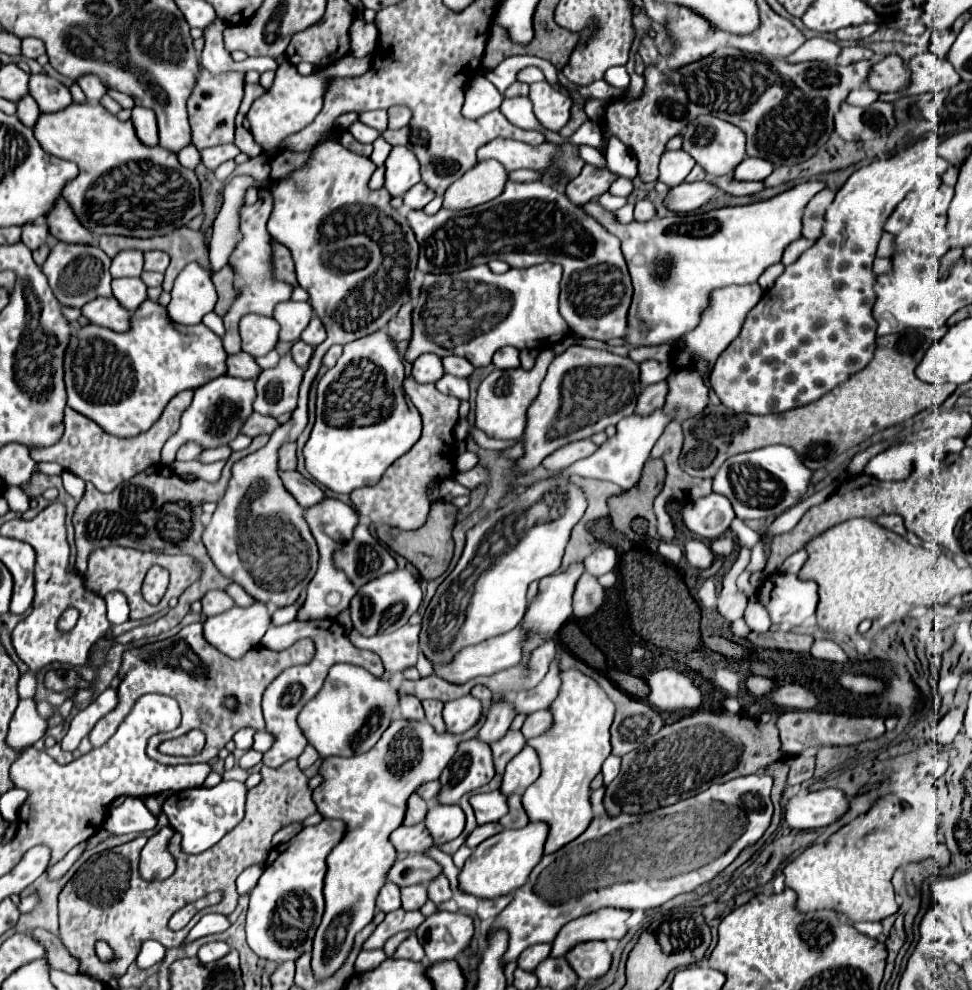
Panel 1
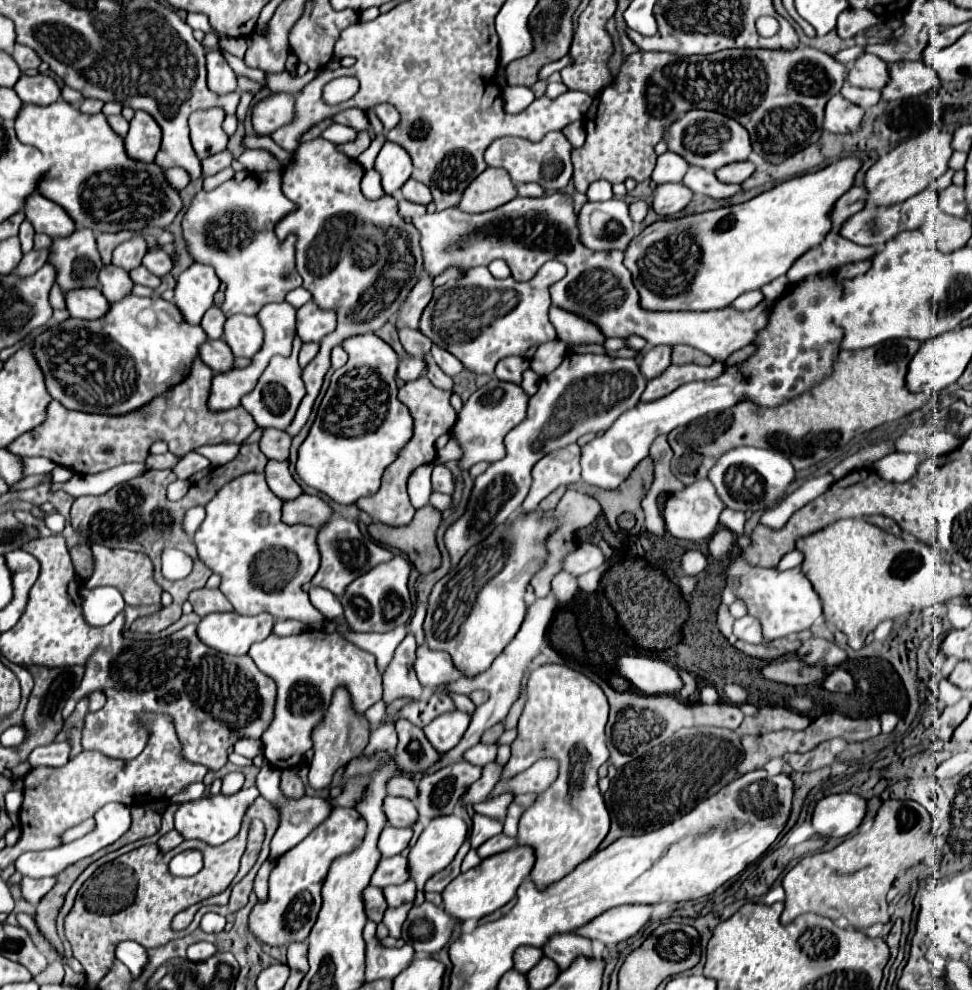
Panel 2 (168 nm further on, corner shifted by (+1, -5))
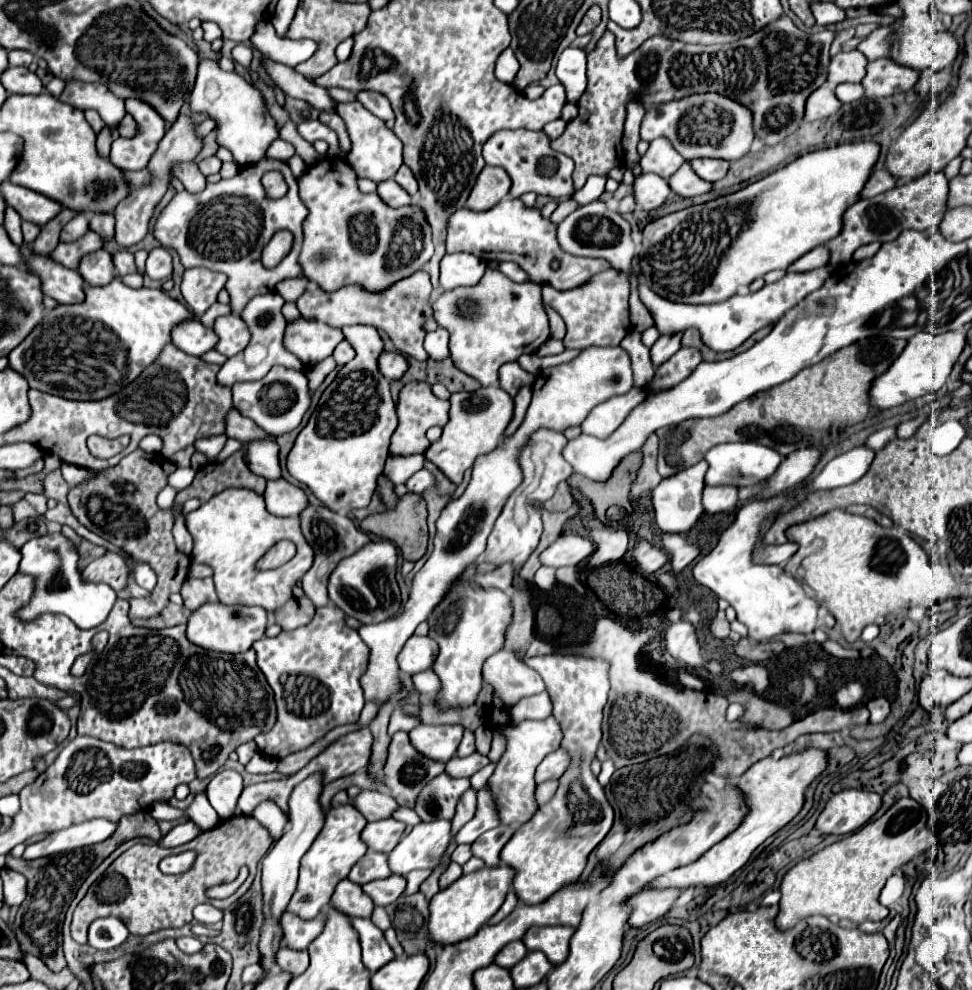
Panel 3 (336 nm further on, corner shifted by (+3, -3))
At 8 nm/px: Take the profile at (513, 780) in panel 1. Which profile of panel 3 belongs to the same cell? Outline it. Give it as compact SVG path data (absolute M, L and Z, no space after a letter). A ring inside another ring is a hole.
M556 749L554 753L550 753L536 769L536 781L548 781L548 779L560 779L564 775L564 771L570 767L570 755L566 749Z

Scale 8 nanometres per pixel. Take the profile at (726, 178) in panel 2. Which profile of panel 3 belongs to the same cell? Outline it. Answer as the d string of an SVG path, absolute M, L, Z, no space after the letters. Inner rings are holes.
M692 159L692 161L690 161L690 167L692 167L692 171L694 171L700 179L714 183L714 181L718 181L718 179L722 179L722 177L726 175L726 171L728 171L728 161Z

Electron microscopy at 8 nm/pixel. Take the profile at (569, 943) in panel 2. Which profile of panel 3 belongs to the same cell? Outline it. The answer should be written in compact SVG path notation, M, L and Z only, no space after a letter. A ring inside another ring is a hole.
M530 927L522 937L528 951L542 951L548 961L558 967L568 957L568 945L574 927Z

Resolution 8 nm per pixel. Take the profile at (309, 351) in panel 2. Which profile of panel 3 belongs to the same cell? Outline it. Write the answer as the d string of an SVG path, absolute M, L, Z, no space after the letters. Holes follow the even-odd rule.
M298 317L286 327L284 347L300 359L304 369L312 369L330 357L342 339L344 335L338 327L320 323L316 319Z

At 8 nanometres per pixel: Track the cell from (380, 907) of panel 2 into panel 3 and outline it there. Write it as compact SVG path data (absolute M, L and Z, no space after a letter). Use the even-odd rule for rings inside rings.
M348 879L340 881L340 885L336 885L330 905L344 915L348 913L348 917L370 917L372 909L374 909L372 899L368 899L368 895L362 891L362 887Z

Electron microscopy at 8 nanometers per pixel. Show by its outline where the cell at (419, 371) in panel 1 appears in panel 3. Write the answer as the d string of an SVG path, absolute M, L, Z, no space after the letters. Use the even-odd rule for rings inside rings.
M382 351L380 357L378 357L378 367L380 367L380 373L388 379L388 381L394 381L394 379L400 379L406 369L408 369L408 361L404 355L400 353L388 353L388 351Z

